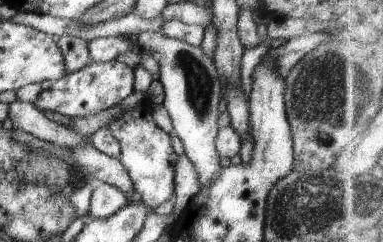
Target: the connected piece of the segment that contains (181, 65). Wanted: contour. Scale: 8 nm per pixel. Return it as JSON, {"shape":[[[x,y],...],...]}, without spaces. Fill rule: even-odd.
{"shape":[[[144,31],[136,37],[136,40],[141,50],[152,54],[154,60],[158,62],[160,74],[158,81],[164,89],[162,104],[170,115],[173,134],[182,141],[183,154],[192,161],[201,188],[209,187],[218,180],[223,169],[220,166],[221,156],[215,145],[219,131],[216,121],[221,114],[218,111],[218,102],[223,88],[213,60],[204,54],[200,47],[170,38],[162,32]]]}

